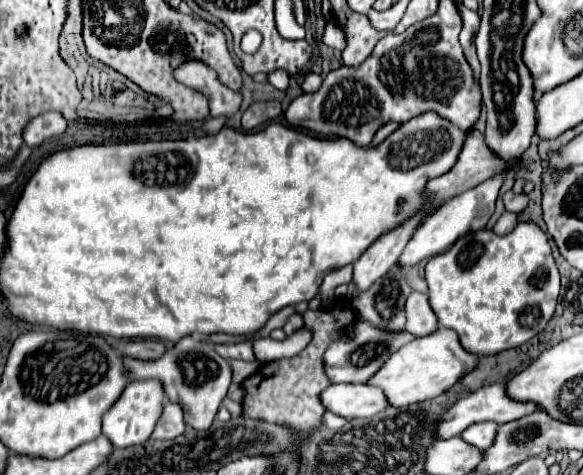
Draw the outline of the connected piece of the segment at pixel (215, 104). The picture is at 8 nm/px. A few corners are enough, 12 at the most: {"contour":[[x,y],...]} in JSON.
{"contour":[[189,59],[175,81],[209,99],[211,117],[233,117],[241,91],[225,87],[213,69]]}

